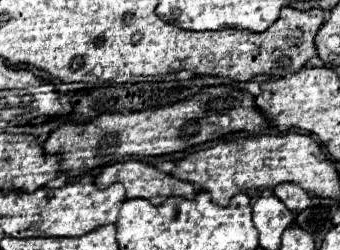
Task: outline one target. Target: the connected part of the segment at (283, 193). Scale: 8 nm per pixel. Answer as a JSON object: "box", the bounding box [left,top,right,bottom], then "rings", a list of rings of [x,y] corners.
{"box":[274,184,310,212],"rings":[[[280,184],[274,188],[274,196],[284,202],[284,206],[292,212],[302,212],[310,206],[310,196],[296,184]]]}

